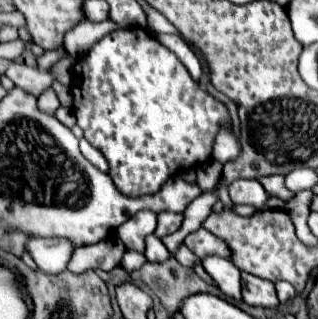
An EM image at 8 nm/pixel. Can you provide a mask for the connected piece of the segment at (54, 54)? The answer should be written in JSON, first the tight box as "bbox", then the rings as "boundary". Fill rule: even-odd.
{"bbox":[37,48,65,68],"boundary":[[[65,48],[47,50],[47,52],[37,60],[37,64],[39,64],[39,68],[51,68],[53,64],[57,64],[57,62],[63,58],[63,54],[65,54]]]}

